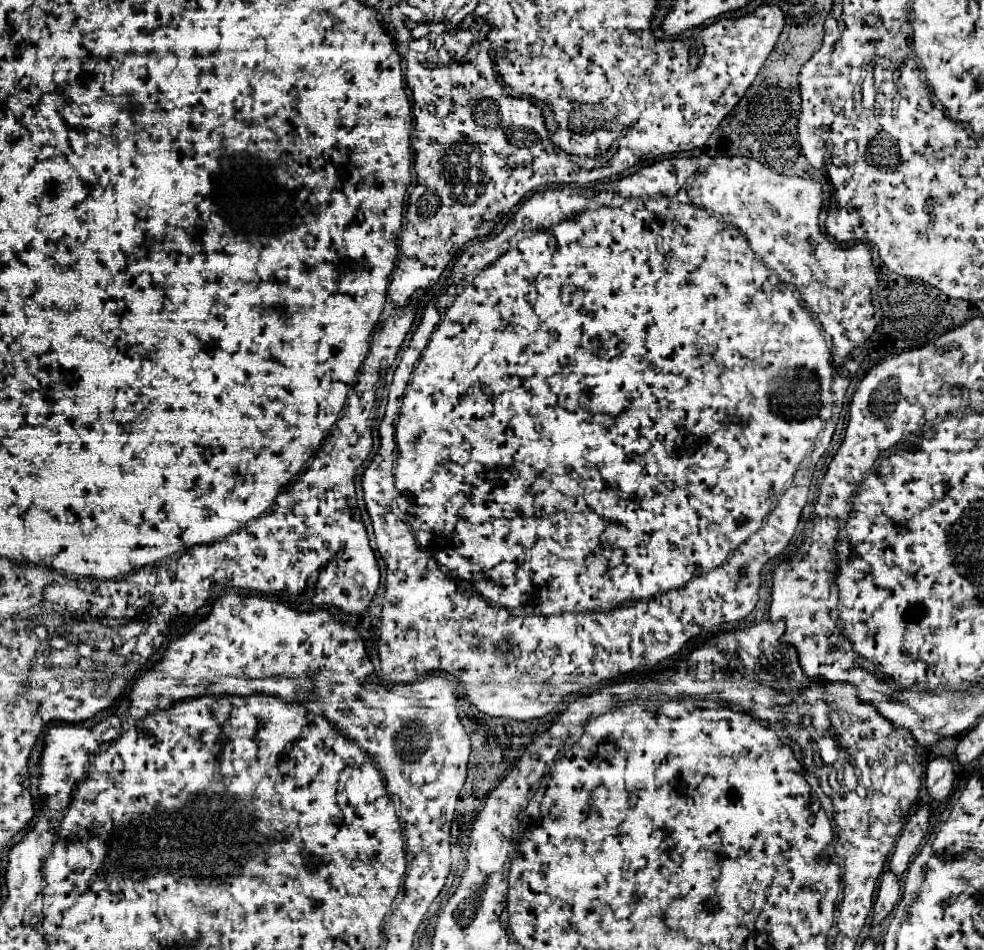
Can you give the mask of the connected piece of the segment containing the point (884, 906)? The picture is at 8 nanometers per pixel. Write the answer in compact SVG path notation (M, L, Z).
M886 872L882 876L878 896L876 896L876 902L874 902L872 926L878 926L892 912L892 908L896 906L898 898L900 898L900 884L902 884L902 880L896 878L896 874L892 874L892 872Z

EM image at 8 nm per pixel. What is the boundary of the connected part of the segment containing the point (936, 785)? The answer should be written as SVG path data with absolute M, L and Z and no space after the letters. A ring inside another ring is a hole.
M936 758L928 764L924 788L934 802L944 802L948 798L952 782L954 782L954 772L952 772L952 762L948 758Z

